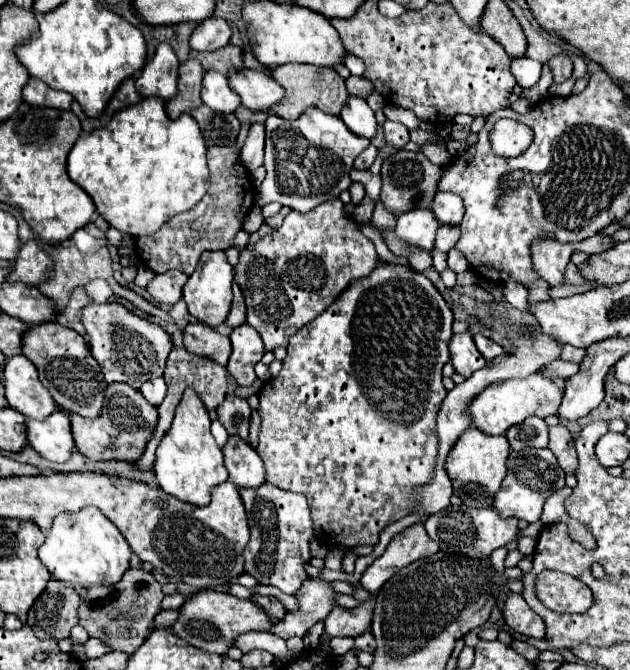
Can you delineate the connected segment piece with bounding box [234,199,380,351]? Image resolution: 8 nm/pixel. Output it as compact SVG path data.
M332 199L310 213L290 211L280 227L260 227L250 235L234 267L234 281L246 301L246 323L254 327L266 351L286 347L290 337L326 311L354 281L364 279L380 263L374 243L346 217L344 203Z

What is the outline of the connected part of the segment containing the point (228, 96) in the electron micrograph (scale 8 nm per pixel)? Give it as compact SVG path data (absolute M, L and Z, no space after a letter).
M206 71L202 85L202 101L212 111L234 113L240 107L240 97L230 89L226 75L216 71Z

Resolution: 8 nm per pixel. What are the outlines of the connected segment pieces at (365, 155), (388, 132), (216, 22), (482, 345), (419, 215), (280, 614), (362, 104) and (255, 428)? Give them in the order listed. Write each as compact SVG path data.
M370 145L368 149L364 149L364 151L356 157L356 161L354 161L354 169L360 169L360 171L370 169L370 165L372 165L374 159L376 159L376 155L378 155L378 149L376 149L374 145Z
M386 121L384 123L384 139L386 139L388 145L392 145L396 149L402 149L410 141L410 135L408 135L408 129L402 123Z
M210 17L194 29L194 33L190 37L190 47L196 51L216 51L216 49L228 45L230 37L232 37L232 29L230 29L228 21Z
M474 335L474 343L476 343L478 351L484 355L484 359L486 359L486 361L492 361L494 357L504 355L504 349L502 349L498 343L494 343L494 341L486 339L484 335Z
M416 209L408 211L398 217L396 223L396 239L400 239L406 245L418 245L424 249L434 247L434 233L438 229L438 221L434 219L430 209Z
M252 597L252 601L256 601L258 605L262 605L278 621L284 619L284 615L286 615L286 607L276 597Z
M350 97L346 107L340 113L340 119L346 123L346 127L364 139L372 139L376 135L376 119L374 119L374 111L368 107L368 103L360 97Z
M256 410L252 411L249 427L249 443L256 450L258 446L258 435L260 431L261 418Z

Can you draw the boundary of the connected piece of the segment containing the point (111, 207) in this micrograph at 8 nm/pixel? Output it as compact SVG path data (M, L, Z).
M144 97L140 103L116 111L106 127L82 135L68 155L68 175L94 201L96 211L116 229L132 237L156 233L176 213L196 207L208 191L206 149L198 123L190 115L172 121L166 115L166 101L160 97Z

